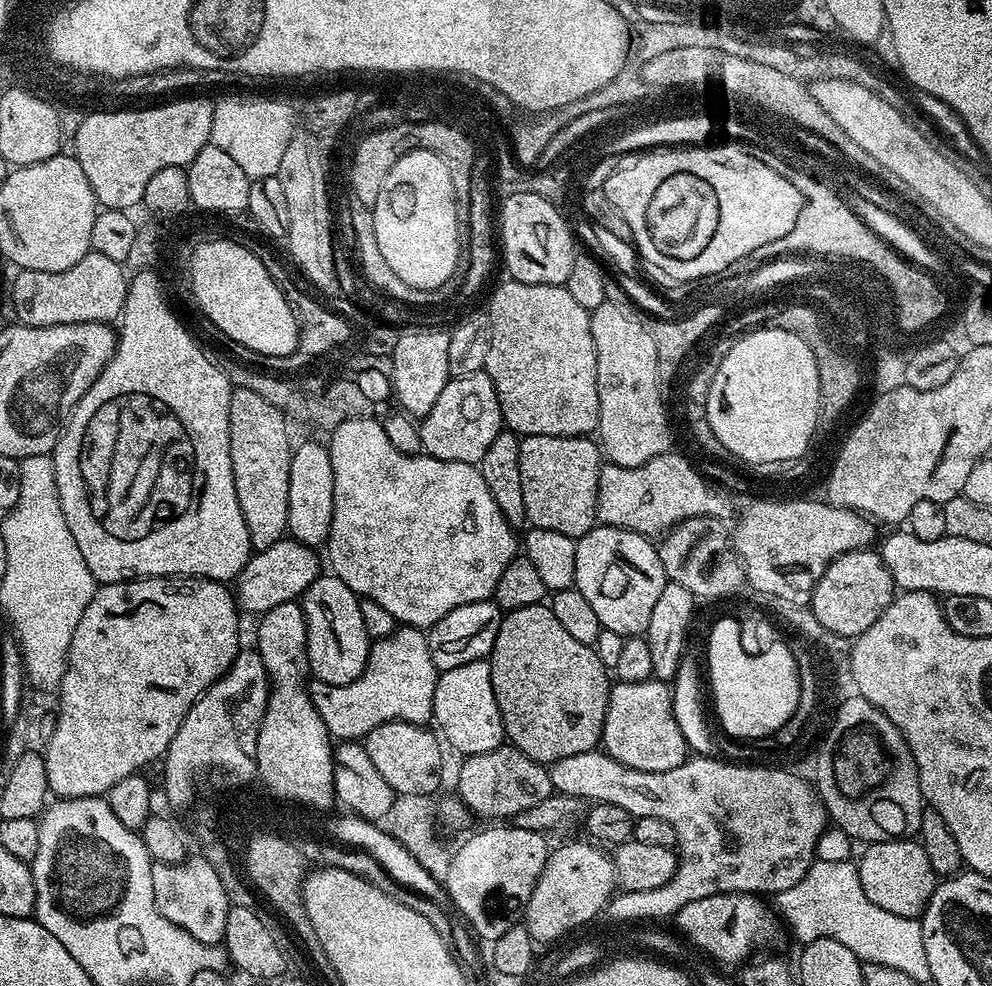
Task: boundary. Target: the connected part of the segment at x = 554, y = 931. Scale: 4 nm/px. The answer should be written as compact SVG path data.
M576 840L561 848L553 847L548 853L548 861L522 913L522 925L537 945L560 940L567 932L590 923L599 912L601 915L607 909L614 895L618 881L611 855L595 843L587 843Z

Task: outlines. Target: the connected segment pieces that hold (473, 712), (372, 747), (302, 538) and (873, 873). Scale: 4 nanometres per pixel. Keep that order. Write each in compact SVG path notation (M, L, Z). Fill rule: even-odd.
M487 659L466 662L466 666L457 666L455 670L437 675L432 720L443 743L457 748L461 757L486 754L486 750L494 750L505 743L502 714L494 698L492 666Z
M391 720L374 726L374 730L370 730L370 734L363 737L362 743L366 754L370 754L370 762L374 762L378 774L382 774L382 779L397 796L406 794L432 796L435 793L435 788L440 784L442 744L431 727Z
M304 440L292 449L290 462L290 506L288 507L287 535L293 540L320 546L330 534L330 522L334 514L334 466L330 466L330 454L323 443Z
M912 838L872 842L865 848L868 849L858 860L858 867L866 898L870 898L874 906L882 906L882 910L890 910L890 914L898 914L902 918L923 916L938 883L930 858L926 858L926 850L922 850L920 843Z

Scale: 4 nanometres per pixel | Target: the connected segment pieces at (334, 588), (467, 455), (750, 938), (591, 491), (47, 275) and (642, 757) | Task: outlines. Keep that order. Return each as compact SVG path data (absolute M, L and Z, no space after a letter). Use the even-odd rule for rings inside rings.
M321 574L304 591L302 607L306 618L306 646L311 675L321 684L344 688L364 672L370 637L360 609L361 597L342 582L342 578Z
M481 370L449 379L448 385L438 394L438 402L418 424L420 446L427 455L450 462L479 465L482 454L490 450L490 442L502 431L502 417L498 394L488 373Z
M723 892L710 898L698 898L694 902L686 902L686 906L676 912L674 923L680 927L679 935L689 945L697 944L716 960L739 965L756 954L751 952L774 943L780 928L782 932L782 924L773 905L764 900L767 899L763 895L750 892Z
M588 436L523 437L518 450L518 470L522 474L522 502L527 523L534 528L558 530L558 534L583 538L598 524L596 491L601 467L601 445Z
M89 250L84 257L70 270L57 272L43 272L42 270L20 270L12 280L12 308L16 311L15 319L30 328L49 328L63 324L81 324L82 322L98 322L107 324L120 319L124 310L124 303L128 297L129 273L124 273L125 265L114 258L106 258L106 254L98 254Z
M655 678L613 683L608 693L602 748L609 756L622 762L622 766L630 766L634 770L661 772L682 766L689 759L690 749L674 718L671 687Z

